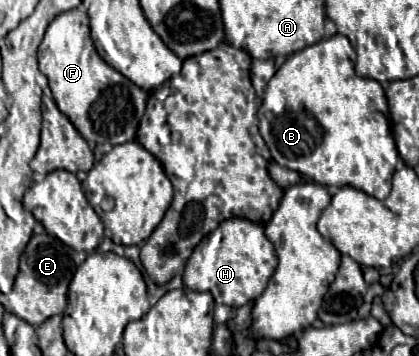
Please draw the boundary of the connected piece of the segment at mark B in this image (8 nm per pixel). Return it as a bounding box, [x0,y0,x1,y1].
[258,34,398,200]

